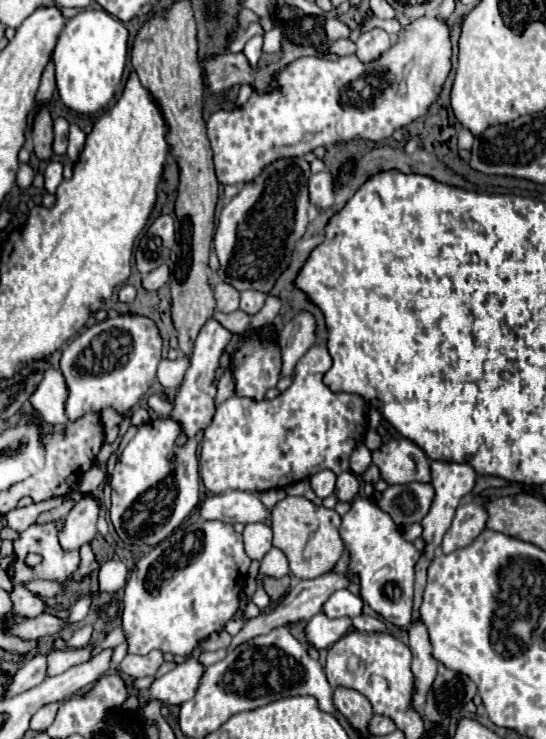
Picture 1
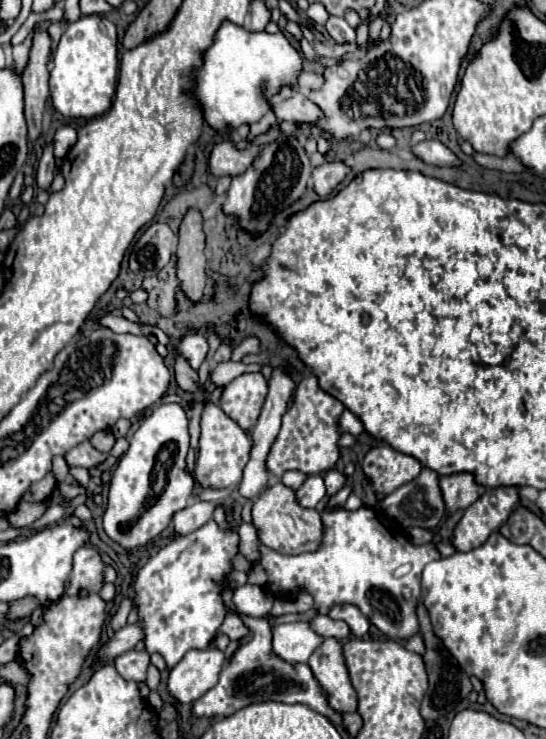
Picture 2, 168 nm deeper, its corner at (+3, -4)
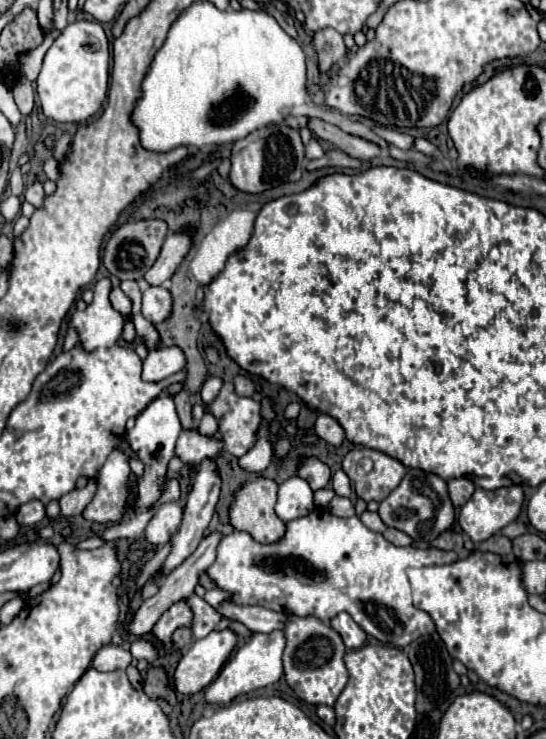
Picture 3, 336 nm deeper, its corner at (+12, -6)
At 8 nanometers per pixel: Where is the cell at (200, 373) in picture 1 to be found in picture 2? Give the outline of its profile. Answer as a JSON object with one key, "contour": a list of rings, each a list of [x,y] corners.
{"contour":[[[199,333],[195,335],[185,335],[183,339],[179,339],[175,343],[177,347],[177,353],[183,355],[187,359],[187,363],[193,367],[196,371],[199,369],[199,365],[203,363],[207,351],[209,351],[209,345],[207,345],[207,339]]]}

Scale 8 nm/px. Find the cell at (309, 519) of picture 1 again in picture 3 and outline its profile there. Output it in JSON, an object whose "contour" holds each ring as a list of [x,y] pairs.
{"contour":[[[258,477],[254,481],[246,481],[234,495],[234,503],[230,505],[230,523],[236,531],[246,531],[258,543],[278,543],[286,533],[286,523],[274,513],[278,495],[278,485],[272,479]]]}

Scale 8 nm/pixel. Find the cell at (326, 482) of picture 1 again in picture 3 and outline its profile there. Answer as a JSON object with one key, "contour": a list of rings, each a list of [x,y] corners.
{"contour":[[[292,477],[280,485],[276,515],[282,521],[288,523],[292,519],[304,517],[312,509],[314,509],[314,501],[312,501],[312,489],[308,481],[304,481],[302,477]]]}

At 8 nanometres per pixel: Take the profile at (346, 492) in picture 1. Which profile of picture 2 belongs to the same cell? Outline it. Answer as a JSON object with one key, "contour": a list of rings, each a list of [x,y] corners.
{"contour":[[[329,469],[325,475],[325,489],[329,495],[335,495],[343,485],[345,485],[345,475],[341,475],[337,469]]]}

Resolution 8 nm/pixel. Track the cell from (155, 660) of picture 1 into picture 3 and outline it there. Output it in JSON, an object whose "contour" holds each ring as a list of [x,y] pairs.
{"contour":[[[106,645],[102,647],[94,659],[92,659],[92,667],[98,671],[118,671],[118,669],[126,669],[132,661],[132,655],[128,649],[116,647],[116,645]]]}

